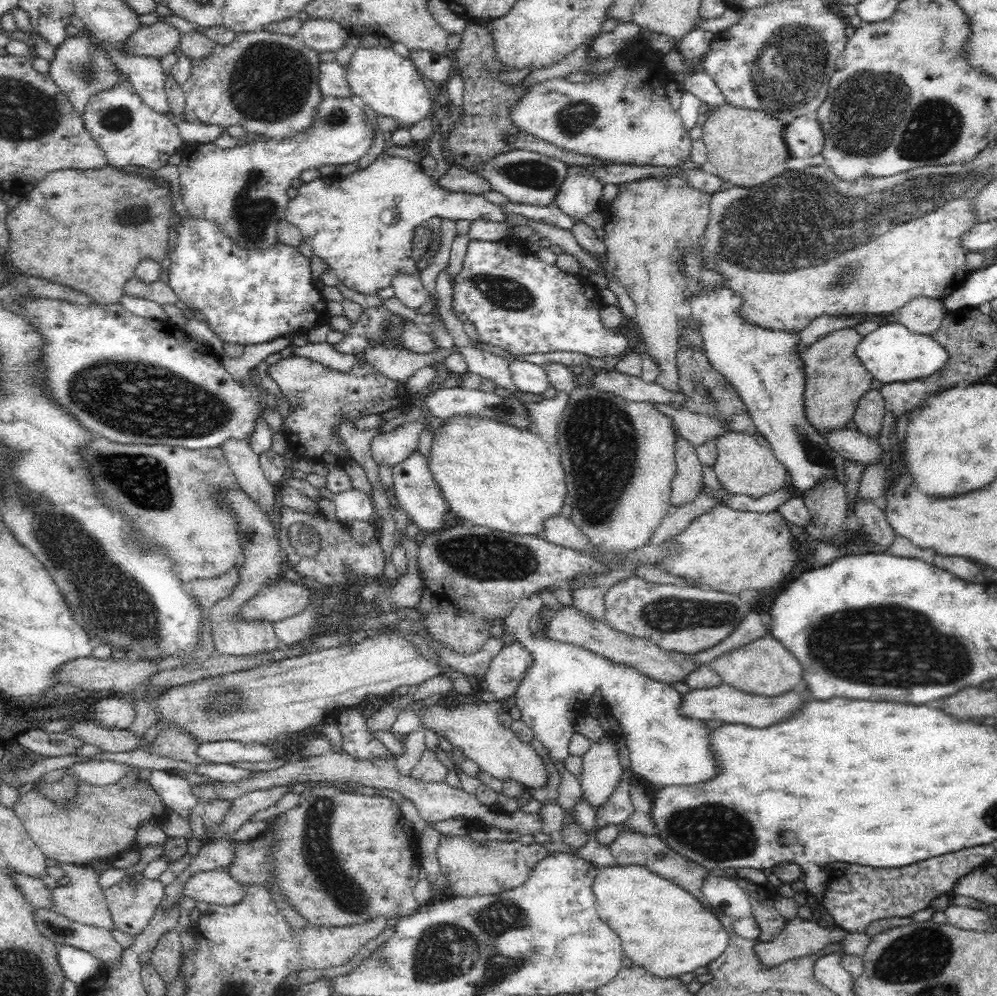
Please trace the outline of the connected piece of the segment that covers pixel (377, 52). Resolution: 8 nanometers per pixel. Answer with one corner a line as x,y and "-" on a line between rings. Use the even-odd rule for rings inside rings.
384,41
378,46
360,45
343,67
353,99
360,105
367,106
376,115
394,118
398,121
399,128
413,126
415,122
424,120
424,116
430,112
429,92
424,88
420,74
437,86
448,81
448,74
452,70
450,60
444,55
412,49
408,57
402,57

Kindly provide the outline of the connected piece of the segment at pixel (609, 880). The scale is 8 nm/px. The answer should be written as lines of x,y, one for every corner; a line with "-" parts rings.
638,864
604,867
592,884
598,915
622,938
626,956
658,978
677,978
716,960
729,943
729,934
692,894
666,882

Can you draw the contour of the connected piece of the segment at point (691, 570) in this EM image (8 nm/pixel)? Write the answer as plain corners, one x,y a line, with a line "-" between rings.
714,505
711,510
693,518
686,528
674,537
680,554
668,554
664,562
656,562
654,568
672,577
686,581
690,587
707,589
739,596
746,590
759,594
774,590
782,580
788,580
789,573
798,560
798,552
792,548
792,537
786,530
786,520
777,512
736,512
727,506

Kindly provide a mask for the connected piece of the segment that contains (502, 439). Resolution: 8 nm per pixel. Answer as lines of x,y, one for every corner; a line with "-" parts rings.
460,415
441,420
440,426
433,432
427,463
448,509
463,518
467,525
535,536
543,529
546,519
560,513
567,498
565,472
558,451
531,430
490,418

